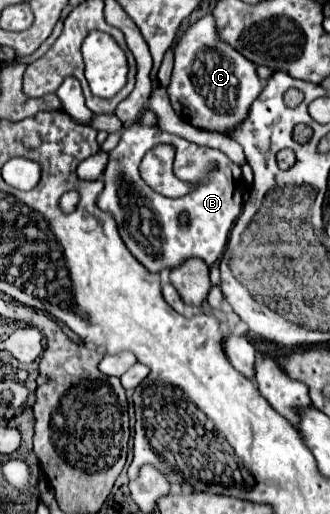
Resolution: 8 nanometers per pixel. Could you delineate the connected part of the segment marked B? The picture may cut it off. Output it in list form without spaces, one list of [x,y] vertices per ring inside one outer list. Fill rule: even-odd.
[[[138,119],[134,123],[128,123],[126,129],[122,129],[122,139],[120,139],[118,147],[110,151],[110,163],[108,163],[102,179],[104,179],[104,191],[98,197],[98,207],[102,211],[110,211],[116,217],[120,237],[124,239],[128,251],[152,273],[158,273],[160,269],[178,267],[182,261],[186,261],[190,257],[200,257],[208,265],[212,265],[224,253],[230,229],[232,229],[236,217],[240,215],[244,203],[243,191],[245,190],[245,183],[242,183],[240,167],[236,167],[224,153],[220,153],[216,149],[210,149],[210,147],[200,147],[200,145],[186,141],[186,139],[177,135],[160,131],[160,129],[156,130],[155,127],[144,126]],[[163,143],[176,147],[176,161],[174,161],[174,174],[176,177],[182,179],[182,181],[196,183],[194,191],[190,191],[188,195],[178,197],[178,199],[170,199],[170,197],[164,197],[164,195],[152,191],[142,181],[142,177],[138,175],[138,165],[140,165],[144,153],[148,149]],[[182,211],[186,211],[188,217],[190,217],[188,225],[178,223],[178,215]]]

